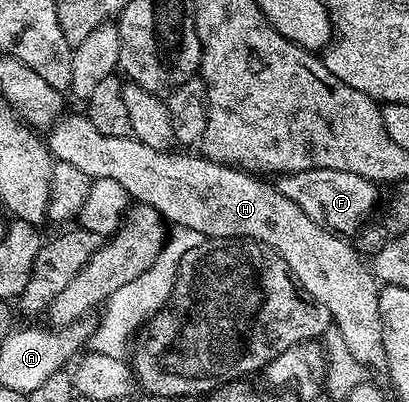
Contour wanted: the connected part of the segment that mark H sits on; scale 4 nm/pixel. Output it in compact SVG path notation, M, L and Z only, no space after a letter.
M71 114L54 122L48 131L49 153L56 161L75 164L91 180L102 178L123 184L130 199L155 207L174 227L195 228L209 240L243 238L273 247L276 254L287 260L297 285L327 308L332 325L337 326L346 341L352 361L384 371L379 282L372 269L361 263L362 255L350 243L349 247L342 235L319 228L295 200L287 200L272 185L264 186L257 179L260 177L244 169L226 169L229 171L225 174L225 187L217 194L213 185L221 178L218 163L204 156L188 158L185 154L156 150L135 137L103 136L103 132L95 132L88 116Z

